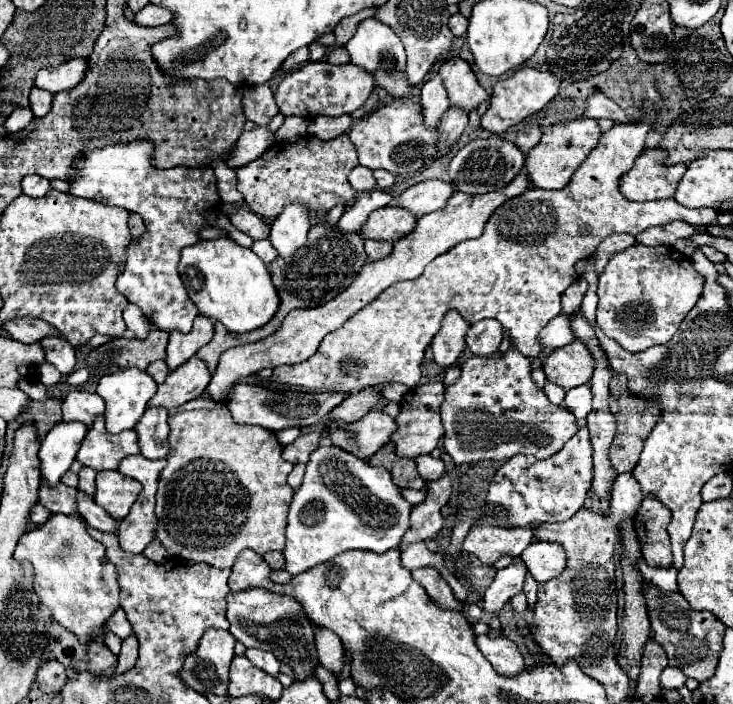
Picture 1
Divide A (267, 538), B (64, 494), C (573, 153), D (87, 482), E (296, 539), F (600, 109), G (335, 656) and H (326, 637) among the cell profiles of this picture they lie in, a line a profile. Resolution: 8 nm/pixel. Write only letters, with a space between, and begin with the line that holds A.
A
B
C
D
E
F
G H

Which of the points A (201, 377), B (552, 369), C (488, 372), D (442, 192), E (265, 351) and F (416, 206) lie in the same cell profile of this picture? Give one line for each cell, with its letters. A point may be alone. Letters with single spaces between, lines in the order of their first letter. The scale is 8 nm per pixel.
A
B
C
D F
E

